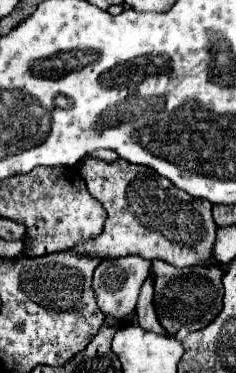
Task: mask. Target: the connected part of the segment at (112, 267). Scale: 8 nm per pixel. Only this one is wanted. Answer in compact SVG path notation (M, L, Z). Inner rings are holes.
M123 256L119 260L101 260L101 264L95 268L93 276L93 290L99 304L99 310L105 316L111 316L115 320L125 320L135 312L135 304L139 298L141 284L151 272L151 262L143 260L141 256Z

